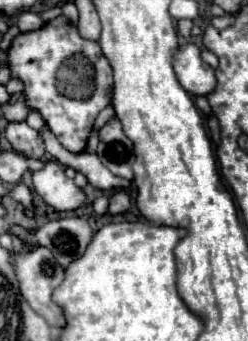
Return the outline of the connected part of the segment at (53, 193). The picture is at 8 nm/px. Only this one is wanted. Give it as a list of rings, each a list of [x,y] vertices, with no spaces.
[[[45,164],[41,170],[31,172],[33,190],[55,210],[77,210],[85,202],[85,194],[65,176],[61,164]]]

